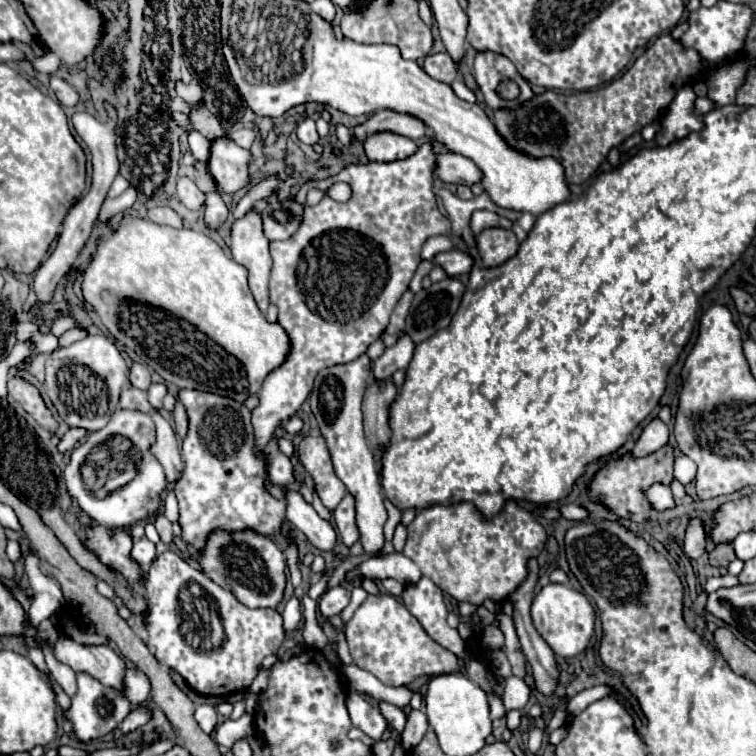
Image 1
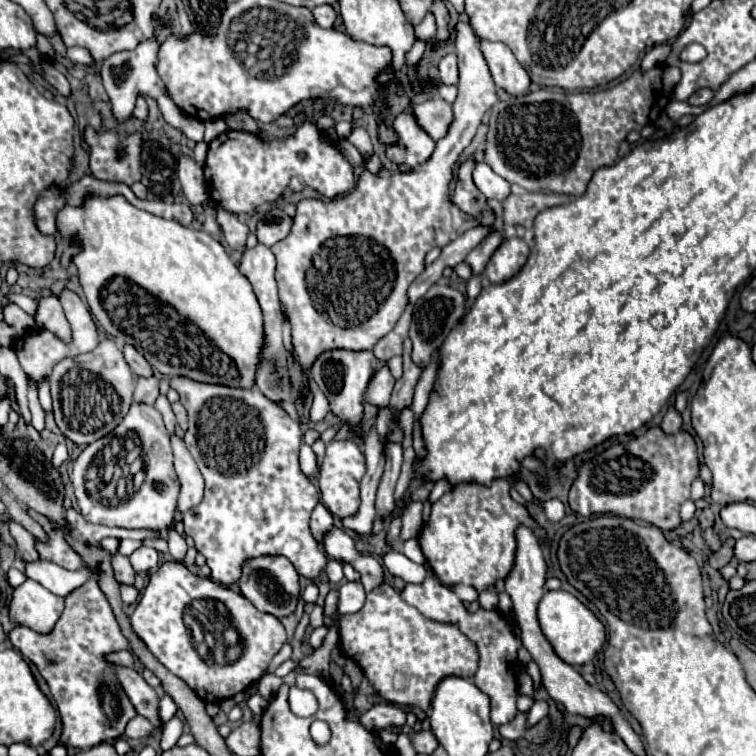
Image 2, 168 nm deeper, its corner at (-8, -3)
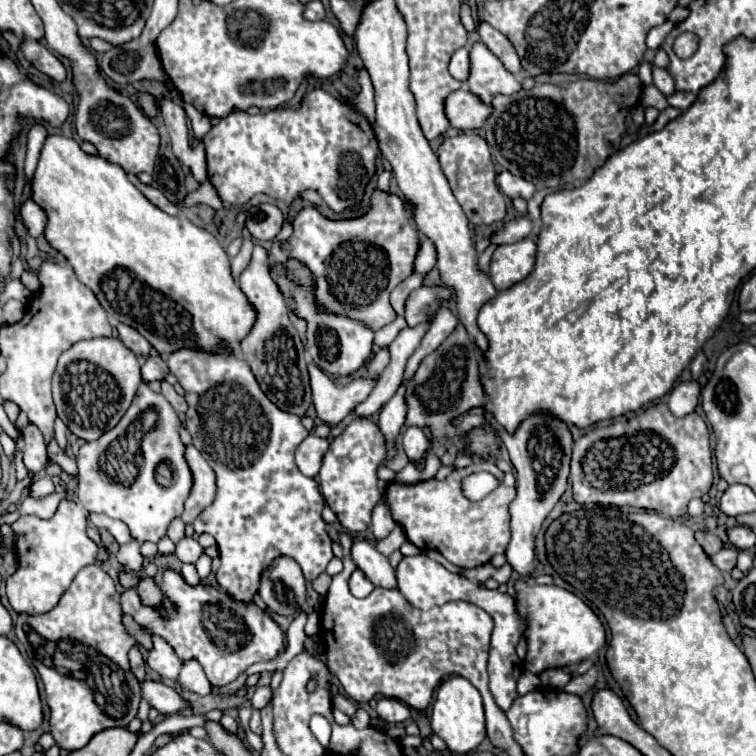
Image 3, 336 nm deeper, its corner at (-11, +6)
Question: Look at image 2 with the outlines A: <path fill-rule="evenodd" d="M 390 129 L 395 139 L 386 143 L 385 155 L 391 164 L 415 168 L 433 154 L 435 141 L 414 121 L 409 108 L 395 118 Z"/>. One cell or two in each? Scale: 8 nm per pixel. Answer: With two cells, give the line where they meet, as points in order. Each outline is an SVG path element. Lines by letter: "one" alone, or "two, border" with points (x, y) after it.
A: one

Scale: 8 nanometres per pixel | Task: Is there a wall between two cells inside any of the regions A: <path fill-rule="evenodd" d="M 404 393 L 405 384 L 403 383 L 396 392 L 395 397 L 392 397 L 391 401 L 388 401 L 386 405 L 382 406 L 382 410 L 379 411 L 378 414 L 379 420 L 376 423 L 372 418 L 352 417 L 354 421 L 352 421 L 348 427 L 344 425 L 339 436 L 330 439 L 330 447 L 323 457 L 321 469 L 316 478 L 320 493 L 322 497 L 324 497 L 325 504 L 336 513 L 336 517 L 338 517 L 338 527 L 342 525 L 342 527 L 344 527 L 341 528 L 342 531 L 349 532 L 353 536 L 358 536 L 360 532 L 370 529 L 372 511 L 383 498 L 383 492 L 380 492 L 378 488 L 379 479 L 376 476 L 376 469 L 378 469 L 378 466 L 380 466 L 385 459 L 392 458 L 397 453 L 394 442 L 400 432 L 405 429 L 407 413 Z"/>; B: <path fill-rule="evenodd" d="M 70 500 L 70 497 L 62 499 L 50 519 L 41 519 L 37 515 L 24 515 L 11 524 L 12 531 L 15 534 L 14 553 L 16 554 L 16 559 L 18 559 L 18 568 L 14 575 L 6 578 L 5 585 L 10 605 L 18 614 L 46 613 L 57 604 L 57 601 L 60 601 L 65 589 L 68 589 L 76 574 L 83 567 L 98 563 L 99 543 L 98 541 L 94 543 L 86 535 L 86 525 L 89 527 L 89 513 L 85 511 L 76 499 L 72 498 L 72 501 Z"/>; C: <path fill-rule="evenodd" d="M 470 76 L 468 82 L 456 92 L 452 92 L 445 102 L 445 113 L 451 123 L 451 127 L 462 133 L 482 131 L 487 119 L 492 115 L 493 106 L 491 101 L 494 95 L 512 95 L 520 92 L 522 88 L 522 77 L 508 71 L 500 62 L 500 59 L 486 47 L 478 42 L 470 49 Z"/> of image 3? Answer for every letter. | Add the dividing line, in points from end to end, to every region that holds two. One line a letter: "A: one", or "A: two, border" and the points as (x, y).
A: two, border (377, 422), (376, 424), (385, 439), (387, 458)
B: one
C: two, border (466, 82), (467, 86), (474, 93), (490, 104)

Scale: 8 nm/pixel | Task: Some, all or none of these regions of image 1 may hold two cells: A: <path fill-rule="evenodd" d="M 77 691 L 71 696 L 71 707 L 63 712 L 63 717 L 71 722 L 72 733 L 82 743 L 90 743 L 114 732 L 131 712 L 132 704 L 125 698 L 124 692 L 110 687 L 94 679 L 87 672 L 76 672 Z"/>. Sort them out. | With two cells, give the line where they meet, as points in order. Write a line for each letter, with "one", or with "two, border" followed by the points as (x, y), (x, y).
A: one

